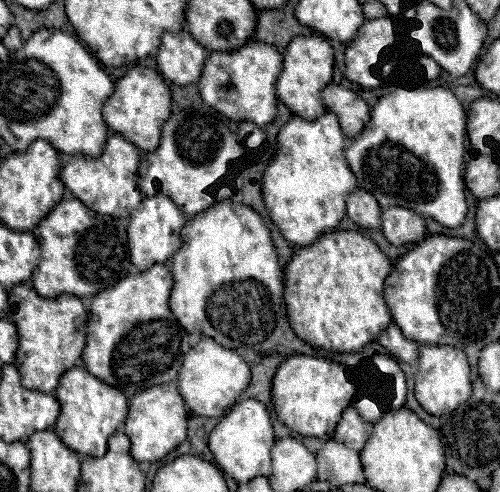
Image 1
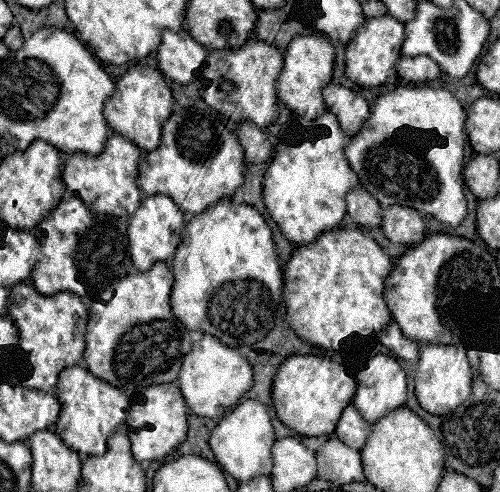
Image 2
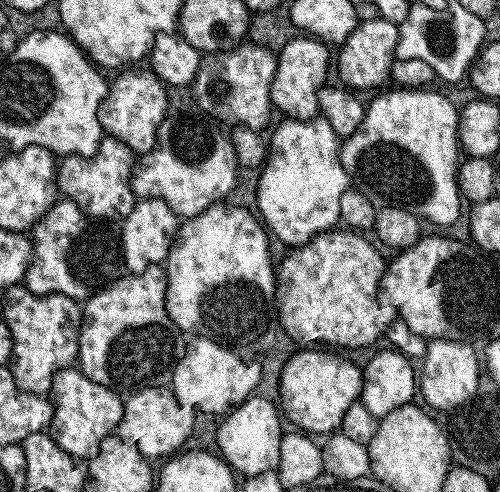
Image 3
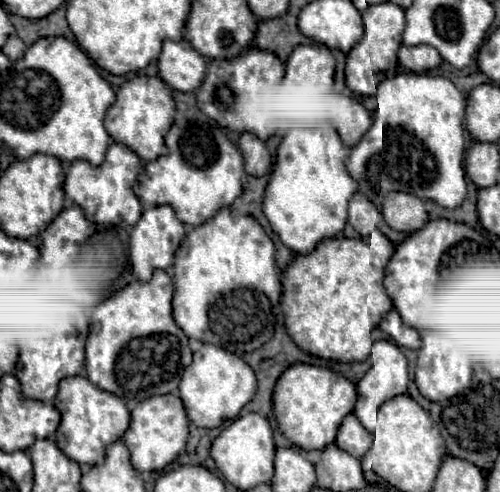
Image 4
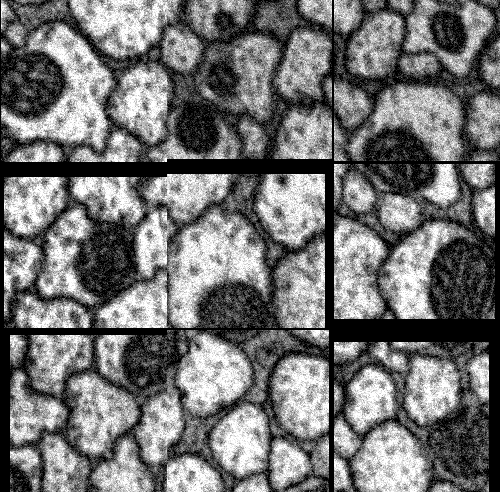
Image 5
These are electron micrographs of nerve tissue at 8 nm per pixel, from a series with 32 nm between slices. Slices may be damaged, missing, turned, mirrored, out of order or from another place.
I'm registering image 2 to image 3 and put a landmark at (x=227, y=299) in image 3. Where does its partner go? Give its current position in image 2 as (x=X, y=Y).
(x=234, y=295)

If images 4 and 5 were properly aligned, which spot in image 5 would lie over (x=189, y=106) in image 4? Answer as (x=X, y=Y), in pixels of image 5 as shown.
(x=187, y=90)

